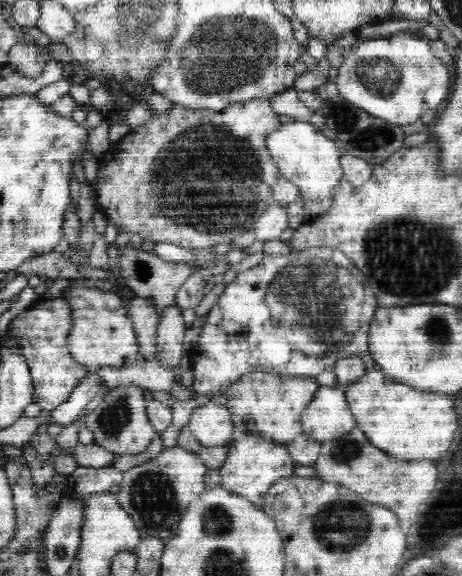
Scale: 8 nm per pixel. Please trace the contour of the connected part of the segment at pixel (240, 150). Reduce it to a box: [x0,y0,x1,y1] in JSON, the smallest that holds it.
[99,98,280,248]

